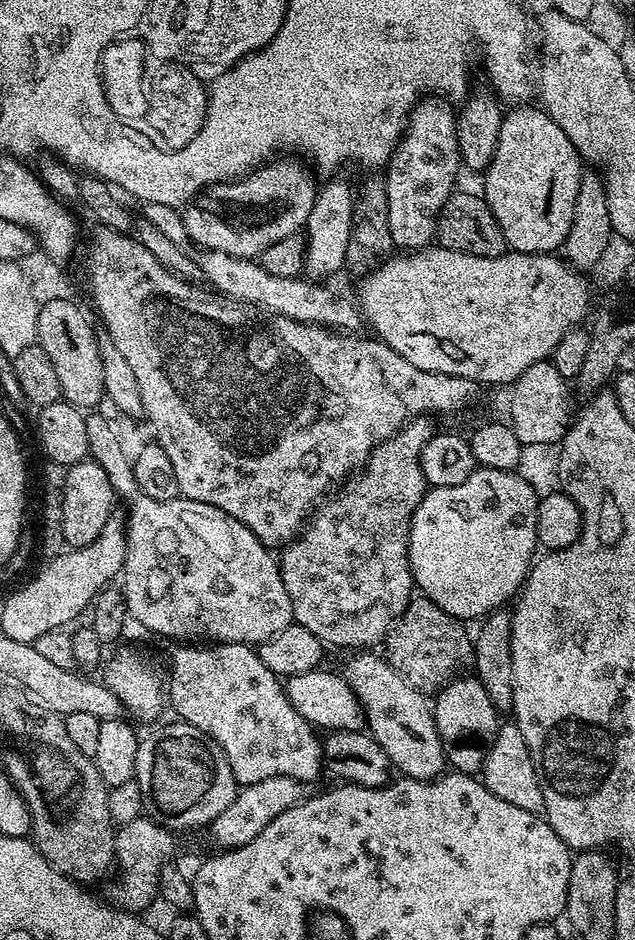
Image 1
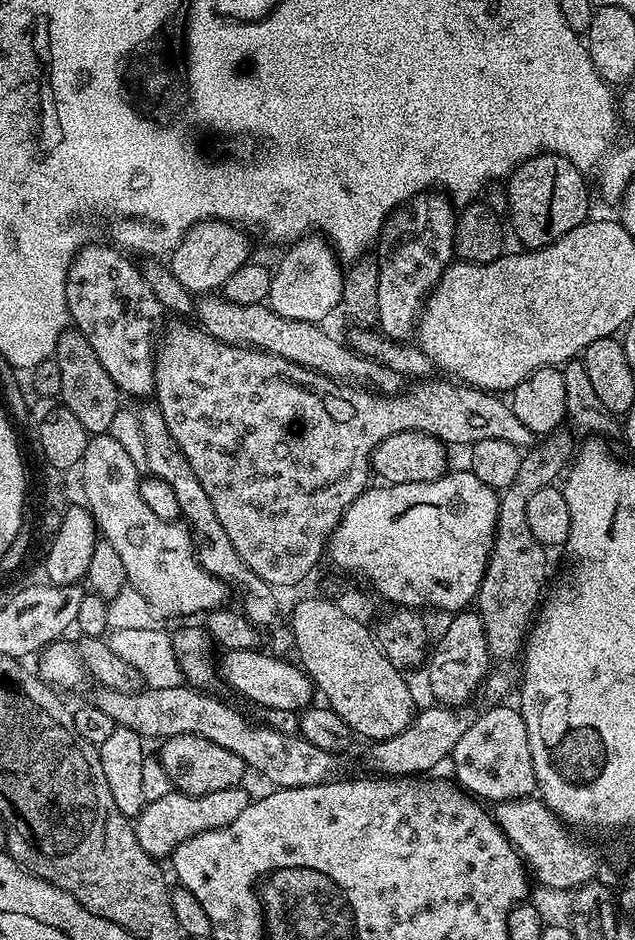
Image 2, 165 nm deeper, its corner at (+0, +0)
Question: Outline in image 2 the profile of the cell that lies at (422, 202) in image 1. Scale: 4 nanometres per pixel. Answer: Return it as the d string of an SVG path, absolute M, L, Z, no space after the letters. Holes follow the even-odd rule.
M439 190L420 192L400 207L395 208L384 222L384 228L378 237L380 256L378 255L378 328L392 340L405 342L413 339L416 322L424 311L429 292L436 287L448 265L456 256L454 234L458 212L451 199Z

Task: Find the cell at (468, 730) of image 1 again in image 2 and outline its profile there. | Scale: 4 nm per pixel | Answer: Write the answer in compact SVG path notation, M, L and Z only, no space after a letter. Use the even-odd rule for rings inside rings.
M465 610L455 613L451 617L448 629L440 636L440 641L435 641L430 655L426 660L428 668L428 684L437 696L439 703L444 706L456 706L467 696L472 696L481 691L482 681L490 671L490 657L488 643L482 626L480 613L475 610Z

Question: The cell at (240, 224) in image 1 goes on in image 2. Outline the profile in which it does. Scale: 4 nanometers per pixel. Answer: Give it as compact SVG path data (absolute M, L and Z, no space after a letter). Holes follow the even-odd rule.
M199 220L170 253L170 267L174 278L178 278L178 282L193 294L212 294L223 289L226 278L230 278L230 274L234 274L238 266L249 263L251 256L248 255L252 252L252 244L244 232L247 231L243 227L226 220Z

